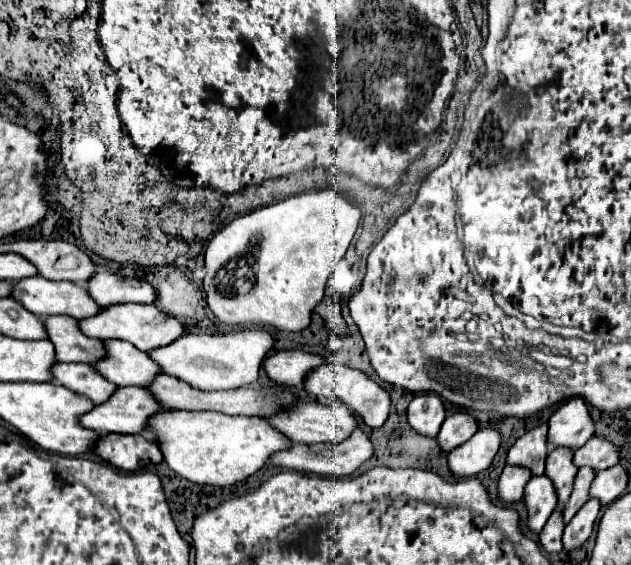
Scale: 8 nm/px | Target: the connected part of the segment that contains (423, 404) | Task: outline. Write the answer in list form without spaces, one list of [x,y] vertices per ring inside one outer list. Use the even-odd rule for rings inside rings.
[[[427,393],[427,395],[417,395],[407,409],[407,419],[409,425],[427,437],[437,437],[441,423],[445,421],[445,405],[443,399],[435,393]]]

